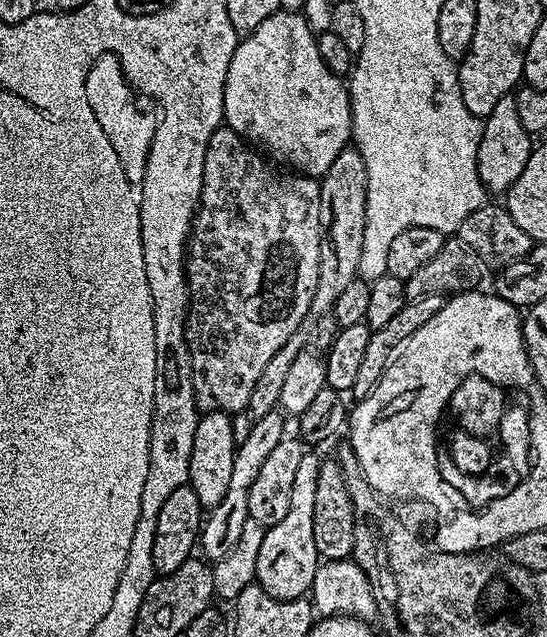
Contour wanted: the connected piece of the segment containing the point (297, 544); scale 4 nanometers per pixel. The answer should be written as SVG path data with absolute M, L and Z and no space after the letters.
M307 450L291 485L291 506L287 515L275 526L266 529L263 544L259 550L256 583L267 594L280 600L302 599L312 589L319 557L315 550L315 490L319 483L319 466L322 462L316 451Z

